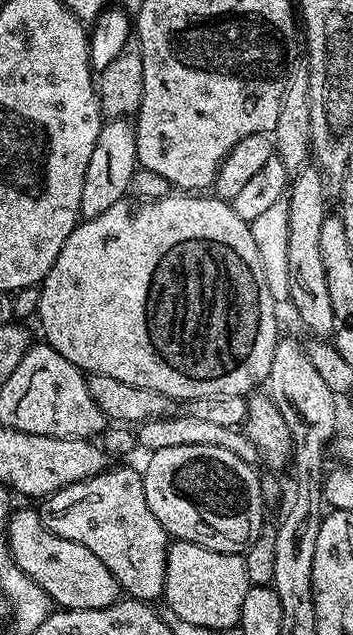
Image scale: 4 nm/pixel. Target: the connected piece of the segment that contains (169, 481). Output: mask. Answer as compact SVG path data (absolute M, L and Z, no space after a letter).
M176 445L176 449L153 452L149 458L142 471L144 497L148 501L148 509L152 509L152 517L160 521L167 536L195 543L204 549L236 555L245 552L250 541L262 532L264 502L261 478L253 471L255 468L236 457L236 453L228 453L228 449L220 449L216 445Z

